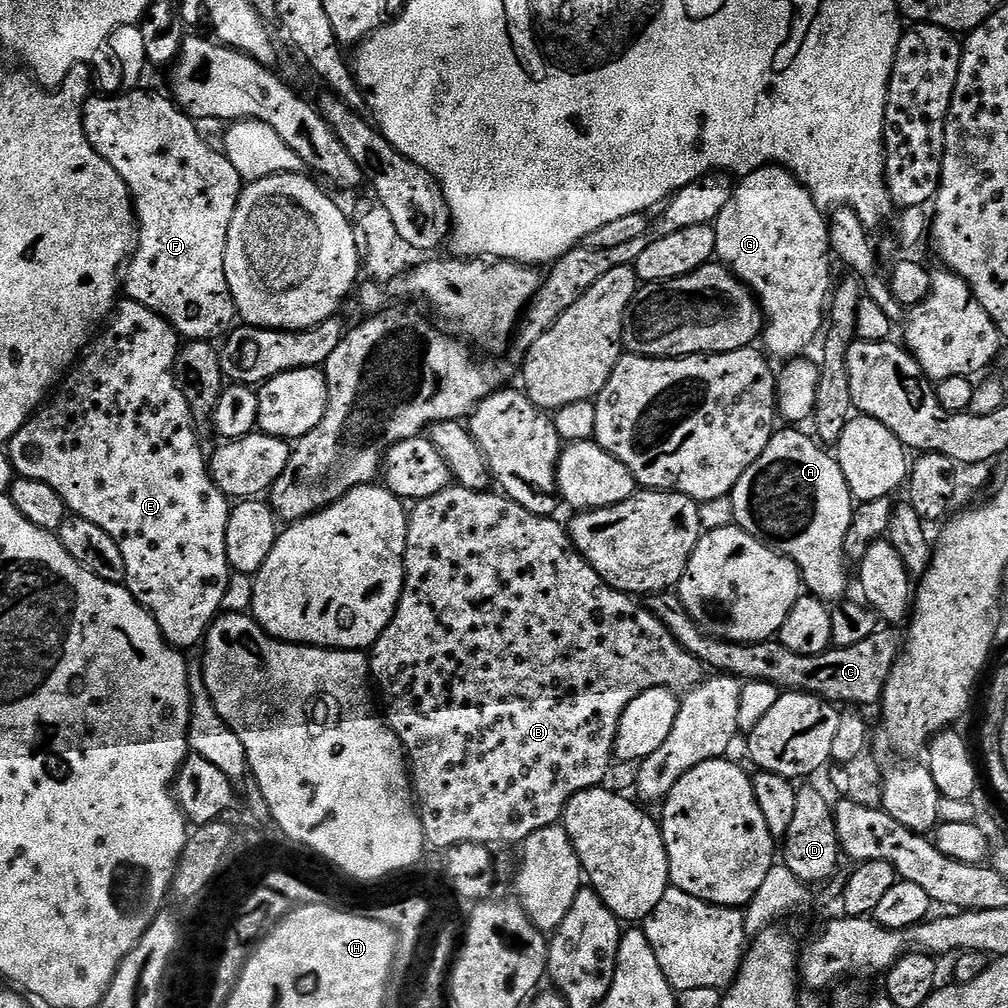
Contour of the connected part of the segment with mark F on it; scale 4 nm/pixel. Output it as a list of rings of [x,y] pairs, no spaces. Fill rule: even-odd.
[[[133,90],[125,92],[123,95],[93,95],[85,104],[83,111],[84,132],[88,136],[90,146],[94,146],[94,150],[98,150],[98,154],[102,158],[106,158],[106,162],[110,162],[110,166],[114,166],[114,170],[118,170],[118,174],[122,174],[126,186],[132,191],[132,206],[136,209],[136,223],[138,225],[136,250],[132,253],[126,265],[126,271],[123,273],[122,288],[127,299],[138,302],[163,316],[185,341],[212,342],[216,340],[215,336],[219,332],[221,334],[227,333],[238,320],[236,303],[230,294],[230,286],[226,282],[226,238],[230,234],[230,222],[234,218],[234,210],[240,201],[242,181],[238,170],[234,170],[234,166],[228,161],[223,151],[219,147],[211,148],[204,141],[203,134],[196,129],[199,128],[197,121],[186,115],[167,95],[164,95],[165,97],[151,96],[150,93],[142,91]]]

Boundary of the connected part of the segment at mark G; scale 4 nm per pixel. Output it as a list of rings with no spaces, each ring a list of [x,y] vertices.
[[[770,164],[743,177],[733,187],[730,202],[718,214],[716,229],[716,256],[743,282],[764,309],[766,327],[762,344],[769,353],[781,356],[787,362],[799,357],[808,348],[808,343],[817,336],[826,324],[826,305],[834,287],[832,262],[828,244],[829,221],[814,202],[808,189],[802,187],[787,168]]]

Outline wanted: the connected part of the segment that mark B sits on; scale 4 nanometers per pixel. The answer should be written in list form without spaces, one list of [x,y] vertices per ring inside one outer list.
[[[459,486],[442,490],[442,494],[434,494],[434,498],[417,500],[416,509],[409,515],[404,589],[390,626],[382,630],[370,649],[370,676],[375,683],[376,680],[380,683],[386,723],[404,747],[424,838],[431,847],[433,844],[447,850],[459,844],[520,846],[534,830],[561,823],[566,802],[570,802],[574,794],[599,788],[607,781],[604,779],[608,776],[608,767],[614,764],[620,719],[634,698],[651,688],[671,688],[677,694],[691,692],[706,679],[704,663],[687,652],[637,597],[610,587],[583,554],[576,551],[569,529],[558,521],[550,516],[530,514],[530,510],[518,506],[518,502],[499,491],[475,492]]]

